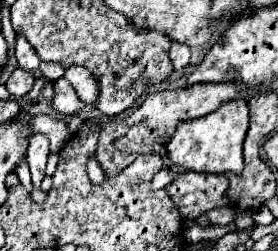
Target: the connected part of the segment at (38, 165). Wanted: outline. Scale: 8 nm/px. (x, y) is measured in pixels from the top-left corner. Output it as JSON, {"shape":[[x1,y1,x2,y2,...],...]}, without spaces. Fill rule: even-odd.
{"shape":[[33,135,31,141,29,141,29,149,27,149,27,163,29,163,29,169,31,169,35,189,41,189,41,181,45,177,47,155,49,155,47,137,45,135]]}

